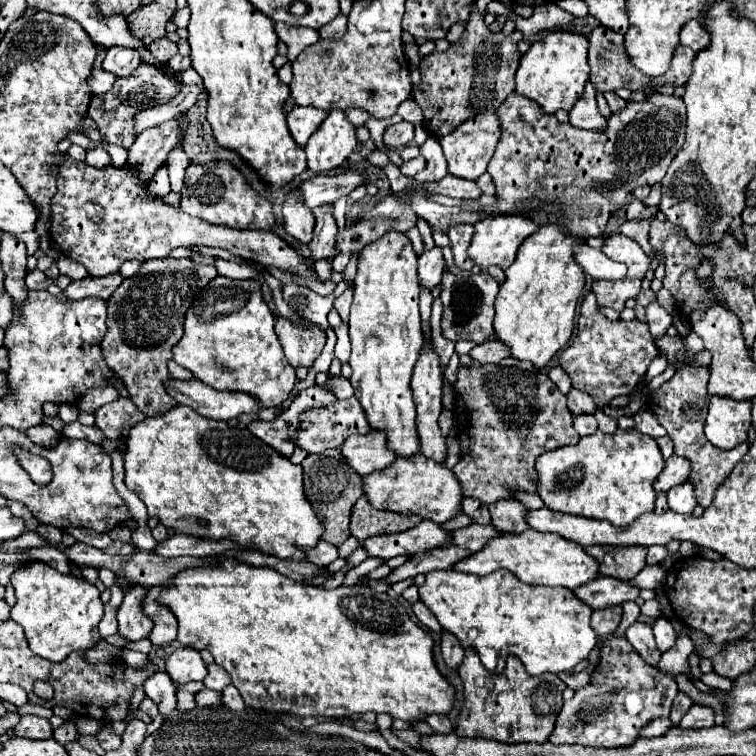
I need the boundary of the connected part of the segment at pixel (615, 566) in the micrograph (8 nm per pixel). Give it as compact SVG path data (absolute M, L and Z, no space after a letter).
M587 546L585 550L599 562L599 576L611 576L623 582L635 578L635 574L645 566L647 556L645 546Z

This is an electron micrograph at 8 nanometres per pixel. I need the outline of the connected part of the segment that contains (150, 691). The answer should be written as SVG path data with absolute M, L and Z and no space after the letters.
M155 672L143 682L143 690L153 702L159 706L161 714L173 714L177 708L177 698L175 698L175 684L169 678L167 672Z

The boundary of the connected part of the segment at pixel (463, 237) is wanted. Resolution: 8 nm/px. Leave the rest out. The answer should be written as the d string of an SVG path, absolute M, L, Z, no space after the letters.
M463 224L463 226L453 226L449 232L449 240L451 240L451 250L453 250L453 260L455 266L461 270L471 270L473 268L473 260L467 254L467 248L471 244L471 236L473 236L473 226Z

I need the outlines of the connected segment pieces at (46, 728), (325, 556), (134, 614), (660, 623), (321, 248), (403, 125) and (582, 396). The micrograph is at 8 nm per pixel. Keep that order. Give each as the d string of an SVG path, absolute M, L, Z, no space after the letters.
M21 716L21 722L15 726L15 734L33 740L47 740L53 736L53 726L49 720L39 716Z
M321 540L321 542L317 542L317 546L305 550L305 558L307 558L309 562L317 564L317 566L323 566L323 568L327 568L337 556L339 556L339 554L337 554L337 548L335 548L333 544L325 542L325 540Z
M143 586L131 588L125 594L123 604L121 604L119 612L117 612L117 622L119 622L117 634L123 636L129 642L147 638L149 636L149 630L153 628L153 622L141 610L141 600L143 600L145 592L147 590Z
M657 618L651 628L653 628L653 634L655 634L657 648L659 648L661 652L669 650L669 648L675 644L675 630L673 630L673 626L669 624L667 618Z
M325 204L313 210L315 214L315 230L313 230L313 240L309 244L311 258L313 260L333 260L335 252L335 234L337 234L337 224L333 218L333 206Z
M397 122L397 124L389 126L385 130L383 142L389 148L399 148L399 146L411 144L413 142L413 124L409 124L409 122Z
M575 388L567 394L567 406L569 406L573 416L577 416L577 414L595 414L597 412L597 406L591 402L591 398L585 392L579 392Z

